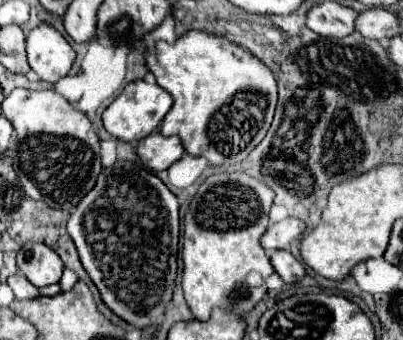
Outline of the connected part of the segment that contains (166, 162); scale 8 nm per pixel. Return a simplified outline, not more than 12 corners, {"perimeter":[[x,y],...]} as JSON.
{"perimeter":[[160,132],[138,142],[136,154],[148,170],[166,170],[184,156],[178,136]]}

